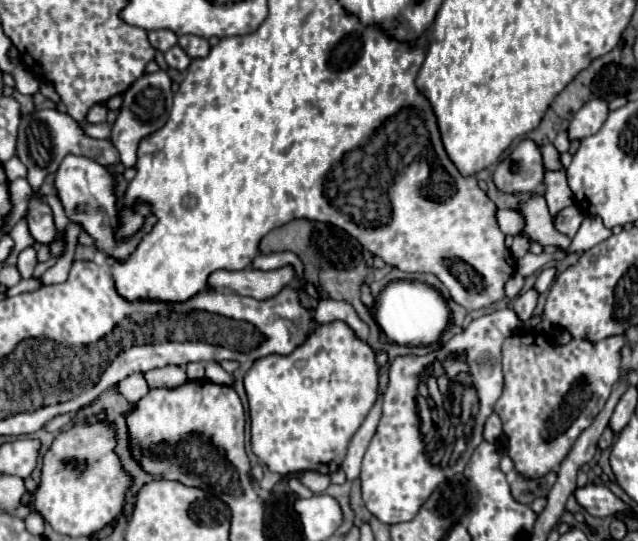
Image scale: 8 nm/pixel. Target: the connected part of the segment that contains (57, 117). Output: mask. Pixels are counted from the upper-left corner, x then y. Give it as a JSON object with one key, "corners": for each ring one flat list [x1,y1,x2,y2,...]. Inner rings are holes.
{"corners":[[43,109,39,113,31,113,21,117,21,125,19,125,19,139,17,139,17,157,21,159,21,163,27,167,27,181,31,183,31,187,37,191,43,183,43,179,49,173,55,173,59,163,63,161,63,157,67,153,73,155,83,155,83,157,91,157,101,165,117,165,119,163,119,153,113,147,111,141,99,141,89,137,81,123,73,121,73,117,69,117,69,113,61,113,57,109]]}

